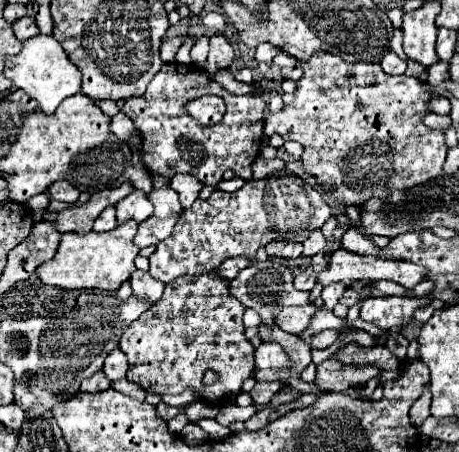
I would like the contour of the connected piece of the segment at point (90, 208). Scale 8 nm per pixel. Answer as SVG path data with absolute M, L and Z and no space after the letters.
M124 183L122 187L118 189L104 189L104 191L98 191L90 197L88 203L84 205L74 205L74 207L68 207L64 211L58 211L58 217L54 219L54 227L58 233L66 233L66 231L72 231L72 233L88 233L92 231L92 225L96 221L96 217L110 205L116 205L120 199L124 199L132 189L130 183Z

